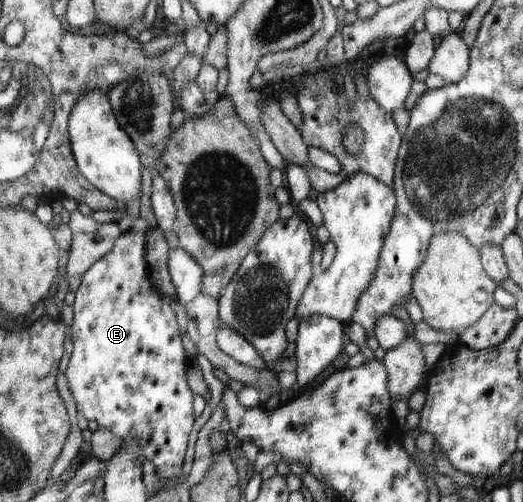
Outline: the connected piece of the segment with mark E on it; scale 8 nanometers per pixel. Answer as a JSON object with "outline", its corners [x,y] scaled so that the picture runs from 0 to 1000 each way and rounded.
{"outline":[[[250,460],[231,464],[231,470],[220,478],[212,498],[189,518],[182,522],[166,542],[157,548],[155,566],[143,582],[143,602],[136,620],[141,624],[138,669],[140,701],[124,739],[128,765],[147,809],[151,829],[159,829],[166,837],[182,837],[187,849],[210,857],[224,873],[245,873],[256,869],[270,888],[272,906],[294,924],[298,942],[331,958],[338,946],[346,942],[346,930],[354,920],[354,898],[358,896],[358,876],[361,876],[361,861],[369,857],[369,781],[361,777],[358,761],[358,705],[354,705],[354,685],[346,685],[346,669],[342,669],[344,649],[338,649],[338,633],[335,633],[335,610],[338,598],[331,590],[314,590],[304,586],[289,558],[285,558],[283,530],[279,526],[277,504],[277,460]]]}

